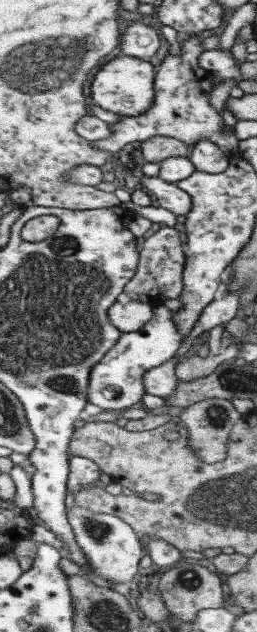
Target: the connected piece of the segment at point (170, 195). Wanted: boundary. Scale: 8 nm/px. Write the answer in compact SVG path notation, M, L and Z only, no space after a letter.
M160 176L142 177L147 190L155 195L158 205L171 211L175 215L187 216L193 207L193 198L177 184L167 183Z

